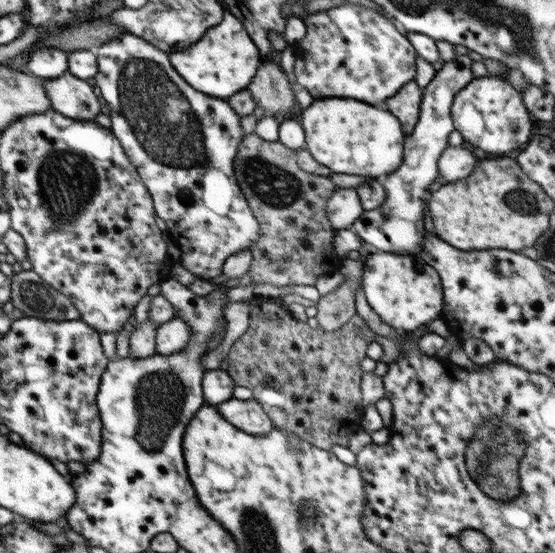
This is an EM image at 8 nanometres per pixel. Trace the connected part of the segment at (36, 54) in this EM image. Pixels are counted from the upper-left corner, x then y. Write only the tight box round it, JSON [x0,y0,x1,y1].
[27,47,69,79]

